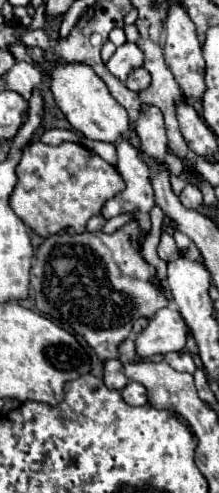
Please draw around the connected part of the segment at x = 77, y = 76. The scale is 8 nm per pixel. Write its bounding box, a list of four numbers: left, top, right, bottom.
[46,63,130,143]

